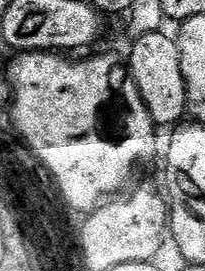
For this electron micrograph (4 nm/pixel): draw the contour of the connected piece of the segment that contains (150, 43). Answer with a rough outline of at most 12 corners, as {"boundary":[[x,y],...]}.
{"boundary":[[164,30],[132,40],[127,66],[153,122],[189,106],[179,45]]}

